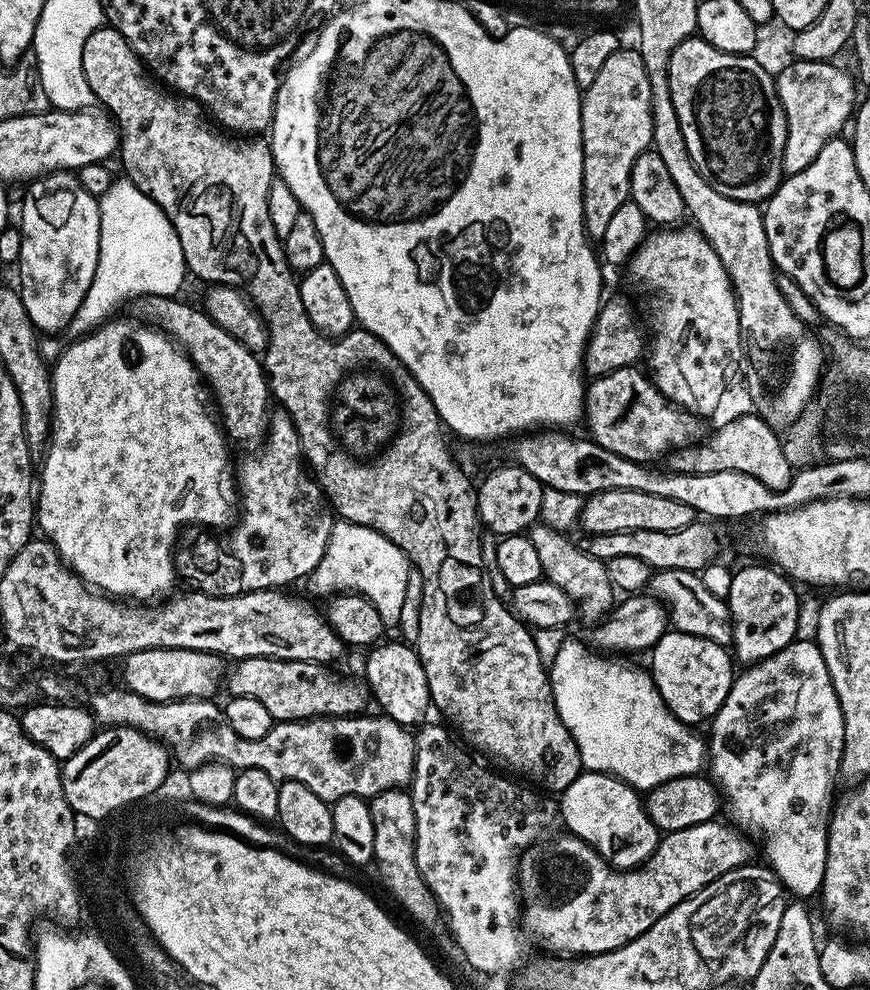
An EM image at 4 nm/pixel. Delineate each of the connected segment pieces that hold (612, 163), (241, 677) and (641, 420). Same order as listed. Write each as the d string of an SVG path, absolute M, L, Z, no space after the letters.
M621 46L602 66L598 78L594 78L590 87L583 89L580 101L580 215L582 217L583 231L588 233L588 239L592 242L599 242L602 234L606 234L610 217L630 199L630 174L634 170L634 162L644 152L652 148L652 91L650 90L650 78L646 74L646 66L641 53L635 47Z
M246 658L245 660L239 661L235 665L236 669L231 672L226 680L226 688L228 684L229 697L233 696L249 696L250 698L258 698L258 702L262 702L262 706L266 706L266 710L270 710L273 721L279 722L281 720L316 720L320 716L355 716L365 711L364 703L369 703L370 696L366 691L363 683L355 684L352 680L339 680L338 677L332 676L328 680L329 669L322 664L307 664L306 662L298 662L297 660L275 660L274 658Z
M633 366L595 377L583 393L582 416L586 424L588 420L587 435L598 446L614 450L614 454L622 454L622 458L651 465L663 461L677 448L690 448L705 439L705 421L695 412L671 404L640 370Z

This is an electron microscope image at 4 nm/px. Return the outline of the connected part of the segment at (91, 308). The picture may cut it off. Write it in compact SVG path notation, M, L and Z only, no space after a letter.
M127 178L113 179L110 190L99 197L100 202L100 257L98 266L94 270L94 282L90 282L90 290L86 290L86 298L82 298L82 306L69 322L66 332L69 337L79 338L99 328L113 315L112 312L120 303L131 302L141 296L176 296L179 288L184 284L186 269L182 242L174 230L172 221L156 205L150 197L142 194L138 186L134 186Z

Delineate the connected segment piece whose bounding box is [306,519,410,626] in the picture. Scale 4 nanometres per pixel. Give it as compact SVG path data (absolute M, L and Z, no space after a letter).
M337 519L330 530L322 562L318 562L312 575L307 577L306 585L314 595L324 598L339 593L364 596L378 610L384 625L392 626L403 614L404 603L408 600L408 572L410 565L406 554L397 544L390 542L390 538L378 534L378 530Z

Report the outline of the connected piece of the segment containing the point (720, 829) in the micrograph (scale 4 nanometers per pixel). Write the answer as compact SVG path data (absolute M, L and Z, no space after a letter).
M719 819L707 820L686 830L667 833L657 843L652 855L639 866L632 866L636 868L629 872L612 868L616 866L598 855L596 849L579 836L563 834L557 840L549 839L539 846L529 847L518 860L518 892L522 897L523 927L531 935L533 932L552 952L597 956L599 952L626 946L626 942L646 934L646 930L650 930L650 926L654 926L654 922L658 922L658 918L665 916L674 906L695 892L701 892L719 876L735 868L743 868L753 859L752 844L748 841L751 839L739 827L720 823Z

